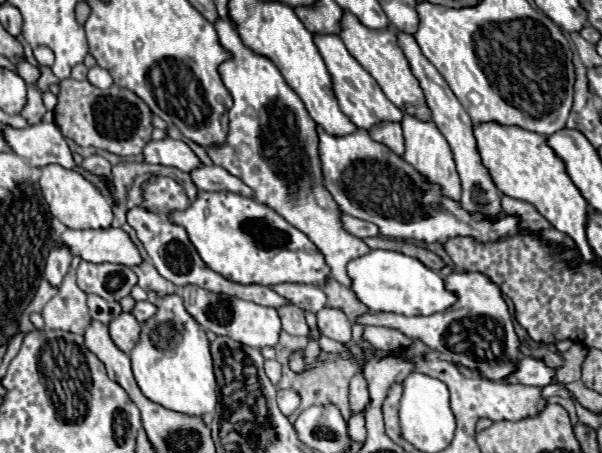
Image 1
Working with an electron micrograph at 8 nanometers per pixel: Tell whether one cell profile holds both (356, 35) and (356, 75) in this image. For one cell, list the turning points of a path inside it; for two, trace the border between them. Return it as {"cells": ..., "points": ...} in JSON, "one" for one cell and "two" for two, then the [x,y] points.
{"cells":"two","points":[[339,34],[348,52],[376,80],[386,98],[394,106],[400,108],[403,113]]}

